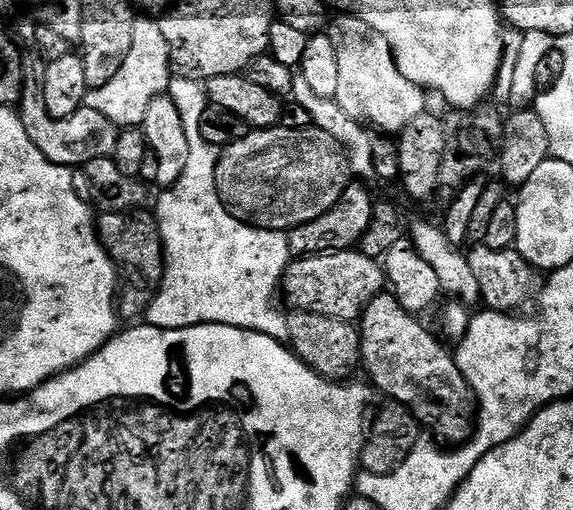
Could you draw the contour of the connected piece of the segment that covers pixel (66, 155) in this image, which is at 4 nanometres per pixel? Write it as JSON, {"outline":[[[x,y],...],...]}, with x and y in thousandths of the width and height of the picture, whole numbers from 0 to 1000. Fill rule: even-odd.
{"outline":[[[51,98],[42,104],[40,124],[44,127],[44,167],[33,206],[33,225],[47,263],[54,263],[54,278],[75,294],[75,302],[91,322],[110,322],[115,325],[147,325],[155,314],[195,308],[208,253],[195,243],[180,224],[143,216],[133,220],[124,231],[92,235],[79,225],[79,204],[72,198],[72,159],[66,149],[68,112],[63,100]]]}

